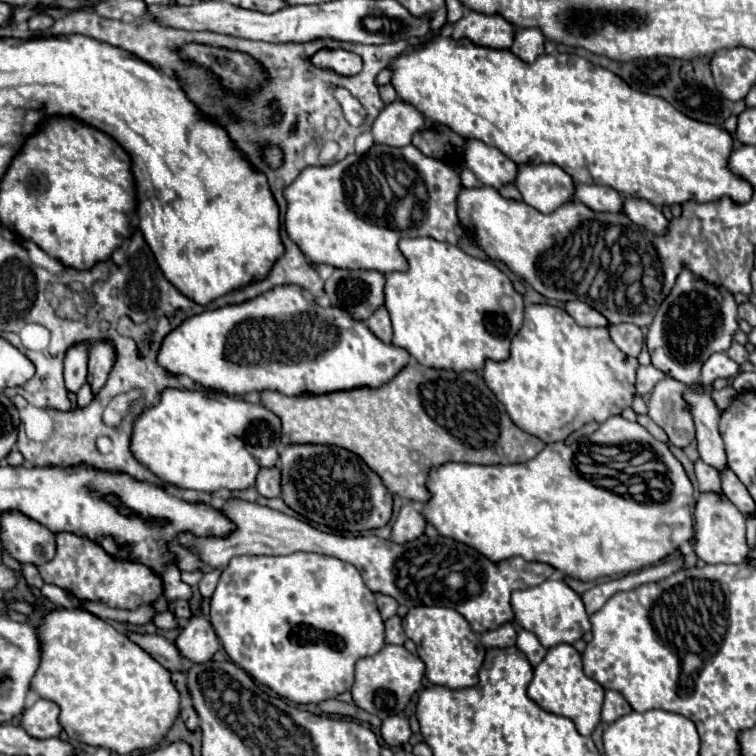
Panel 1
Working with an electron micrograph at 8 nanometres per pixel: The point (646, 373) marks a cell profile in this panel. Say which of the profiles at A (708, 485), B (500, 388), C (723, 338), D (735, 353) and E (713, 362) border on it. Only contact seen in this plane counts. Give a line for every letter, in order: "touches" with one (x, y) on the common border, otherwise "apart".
A: apart
B: touches (635, 380)
C: touches (659, 369)
D: apart
E: apart

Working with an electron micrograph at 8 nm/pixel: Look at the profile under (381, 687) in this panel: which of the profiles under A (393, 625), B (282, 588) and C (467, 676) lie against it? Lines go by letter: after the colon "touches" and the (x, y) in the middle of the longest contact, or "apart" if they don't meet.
A: touches (395, 644)
B: touches (360, 659)
C: touches (423, 663)

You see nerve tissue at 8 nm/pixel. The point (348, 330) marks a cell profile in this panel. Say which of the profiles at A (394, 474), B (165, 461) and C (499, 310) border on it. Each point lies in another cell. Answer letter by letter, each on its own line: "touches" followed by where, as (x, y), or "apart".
A: touches (337, 391)
B: touches (220, 391)
C: touches (403, 349)

